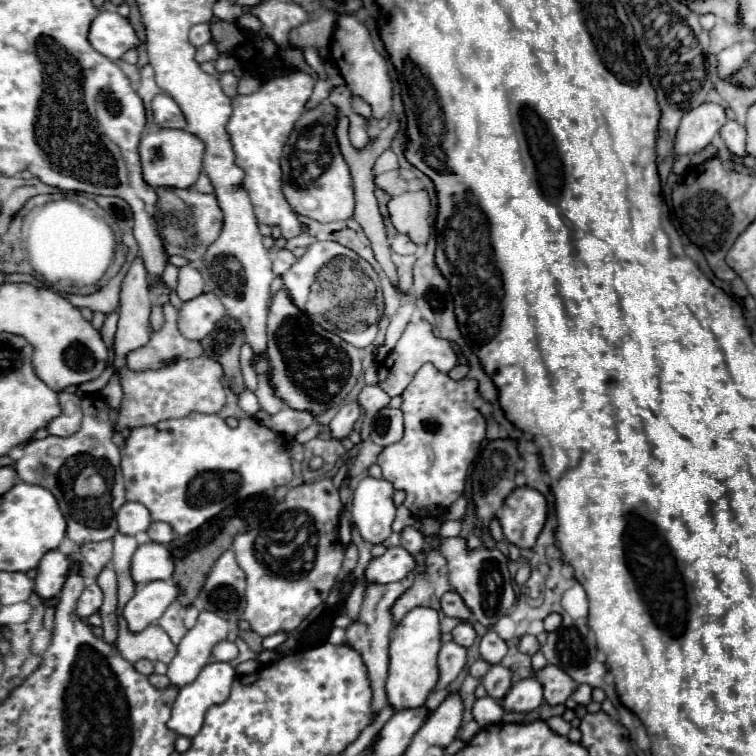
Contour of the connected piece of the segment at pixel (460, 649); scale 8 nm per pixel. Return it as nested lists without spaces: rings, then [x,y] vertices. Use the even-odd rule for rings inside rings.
[[[454,640],[442,644],[440,654],[438,654],[440,680],[438,680],[436,688],[446,688],[462,672],[462,668],[466,666],[466,658],[468,658],[468,650],[464,646],[456,644]]]

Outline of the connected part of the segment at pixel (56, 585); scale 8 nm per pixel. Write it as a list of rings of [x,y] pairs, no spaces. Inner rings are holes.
[[[52,550],[44,554],[40,566],[38,566],[38,576],[34,580],[34,592],[42,600],[52,600],[60,596],[60,590],[64,586],[64,580],[68,576],[70,560],[58,550]]]

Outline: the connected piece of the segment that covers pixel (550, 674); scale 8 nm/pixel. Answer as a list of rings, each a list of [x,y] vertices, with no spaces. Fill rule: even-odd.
[[[544,666],[534,672],[534,678],[544,686],[546,704],[564,704],[566,698],[574,692],[576,682],[558,666]]]

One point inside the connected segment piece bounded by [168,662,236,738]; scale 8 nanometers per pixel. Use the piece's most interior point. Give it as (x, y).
(212, 686)

